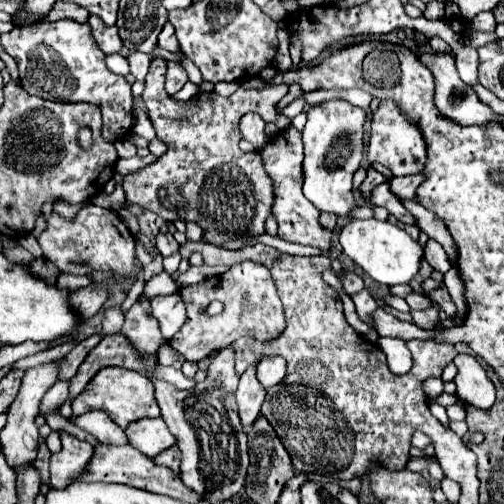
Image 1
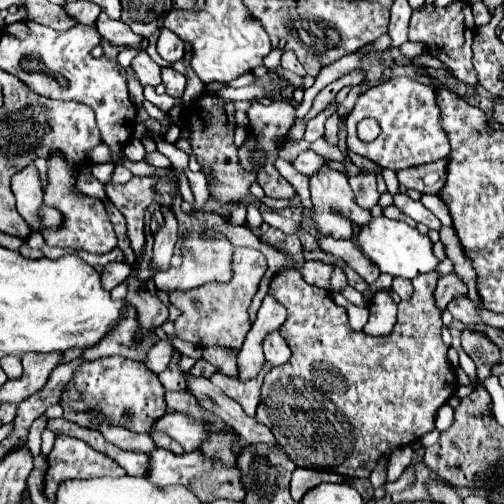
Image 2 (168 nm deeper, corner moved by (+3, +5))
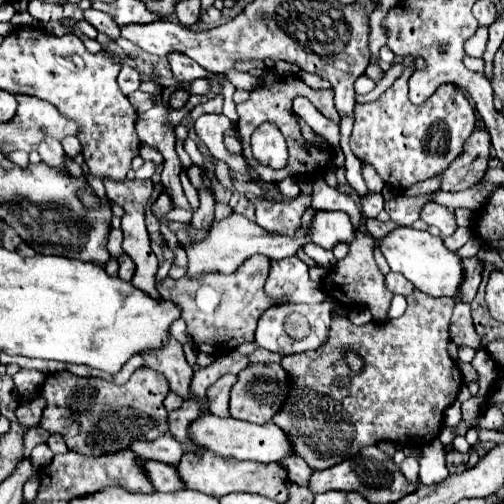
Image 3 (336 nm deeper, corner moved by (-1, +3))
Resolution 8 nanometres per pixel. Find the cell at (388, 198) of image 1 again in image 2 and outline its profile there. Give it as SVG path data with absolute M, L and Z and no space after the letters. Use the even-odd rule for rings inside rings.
M404 192L394 194L394 206L400 208L400 210L402 210L406 216L410 216L412 220L426 224L426 226L432 228L432 230L440 230L440 220L438 220L428 208L424 208L422 202L412 200L408 194L404 194Z

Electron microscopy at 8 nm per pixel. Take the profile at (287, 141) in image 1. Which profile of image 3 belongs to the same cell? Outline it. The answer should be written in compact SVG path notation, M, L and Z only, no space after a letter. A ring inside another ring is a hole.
M365 75L360 76L354 83L354 90L357 94L367 94L375 88L376 84L373 80Z

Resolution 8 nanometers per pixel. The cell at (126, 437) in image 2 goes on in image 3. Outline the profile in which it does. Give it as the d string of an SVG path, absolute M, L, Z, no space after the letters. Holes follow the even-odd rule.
M170 434L154 440L154 442L134 442L130 448L144 460L158 460L158 462L166 462L166 464L180 462L180 458L184 454L184 446Z

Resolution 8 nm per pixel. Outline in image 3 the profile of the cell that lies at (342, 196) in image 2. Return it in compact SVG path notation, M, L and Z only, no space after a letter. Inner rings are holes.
M368 220L368 222L366 222L366 232L368 232L372 238L376 238L376 240L384 238L386 234L390 234L390 232L396 230L396 228L400 228L400 224L392 222L392 220L388 220L386 224L382 224L382 222L378 222L378 220Z

